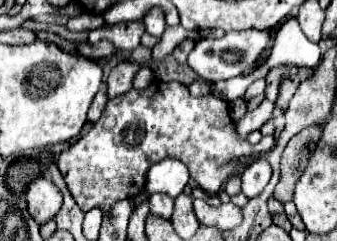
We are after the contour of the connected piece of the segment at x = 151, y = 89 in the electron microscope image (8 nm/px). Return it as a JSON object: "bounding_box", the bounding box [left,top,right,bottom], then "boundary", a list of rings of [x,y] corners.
{"bounding_box":[58,81,274,213],"boundary":[[[154,81],[142,91],[132,89],[130,93],[126,93],[122,97],[110,99],[102,111],[102,117],[92,125],[92,129],[86,135],[82,135],[74,145],[70,145],[68,149],[64,149],[58,155],[58,167],[64,175],[64,181],[72,193],[74,201],[80,205],[82,211],[100,207],[106,213],[106,211],[110,211],[114,201],[126,199],[126,197],[136,197],[138,193],[142,193],[148,167],[160,159],[166,159],[166,157],[180,159],[188,167],[190,177],[206,193],[216,195],[222,189],[222,183],[238,171],[240,155],[258,157],[262,153],[268,153],[272,149],[272,145],[274,145],[272,137],[262,137],[262,141],[254,147],[248,141],[238,139],[238,135],[234,131],[234,121],[230,117],[230,105],[224,99],[220,99],[212,93],[202,95],[202,97],[192,97],[188,87],[184,87],[180,83]]]}

